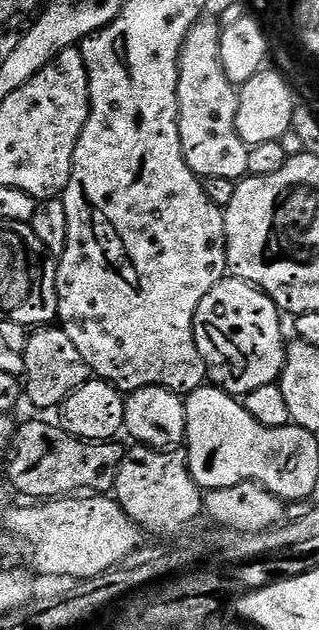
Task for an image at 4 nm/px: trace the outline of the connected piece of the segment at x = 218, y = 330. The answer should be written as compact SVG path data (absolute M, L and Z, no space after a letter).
M234 276L224 277L223 281L211 289L197 304L197 312L193 320L193 336L197 344L197 352L201 352L201 360L207 366L208 379L214 385L224 389L232 396L246 396L256 388L274 386L283 375L283 365L287 363L283 326L279 323L281 311L263 290L244 282Z

